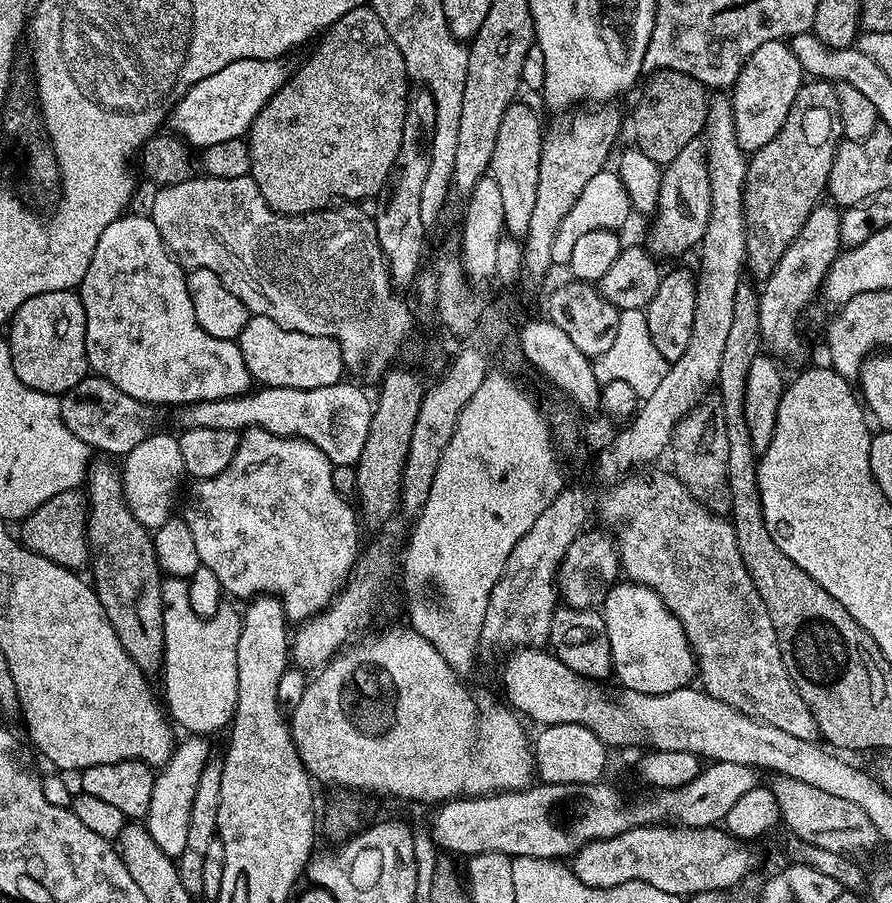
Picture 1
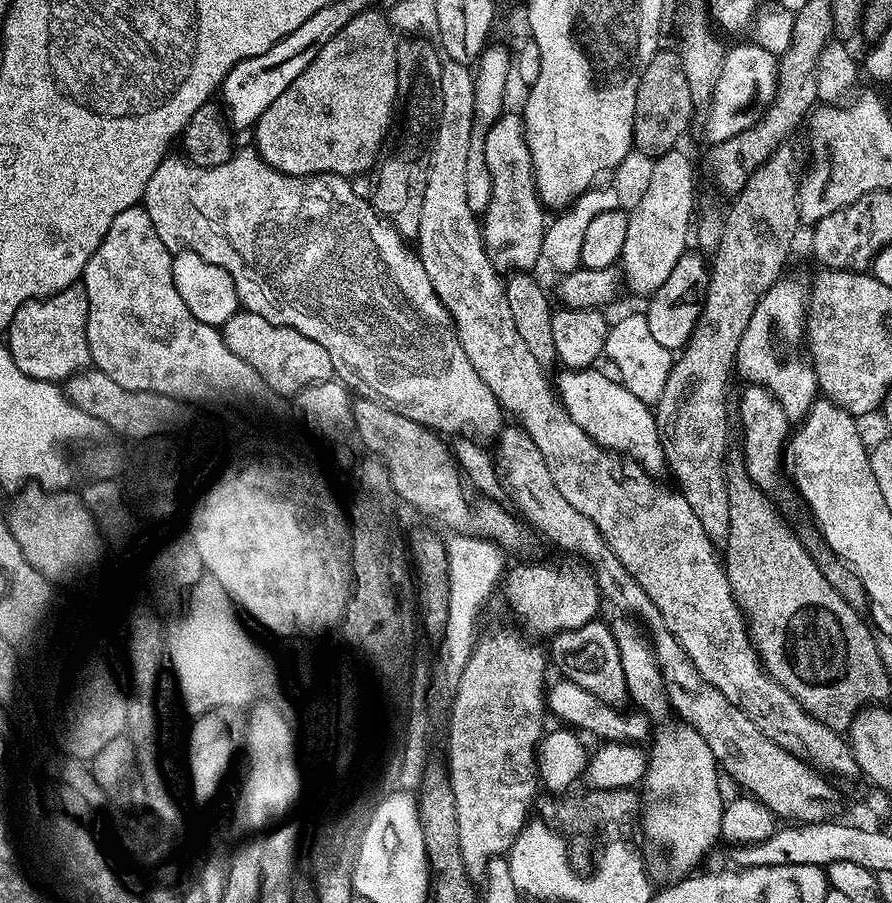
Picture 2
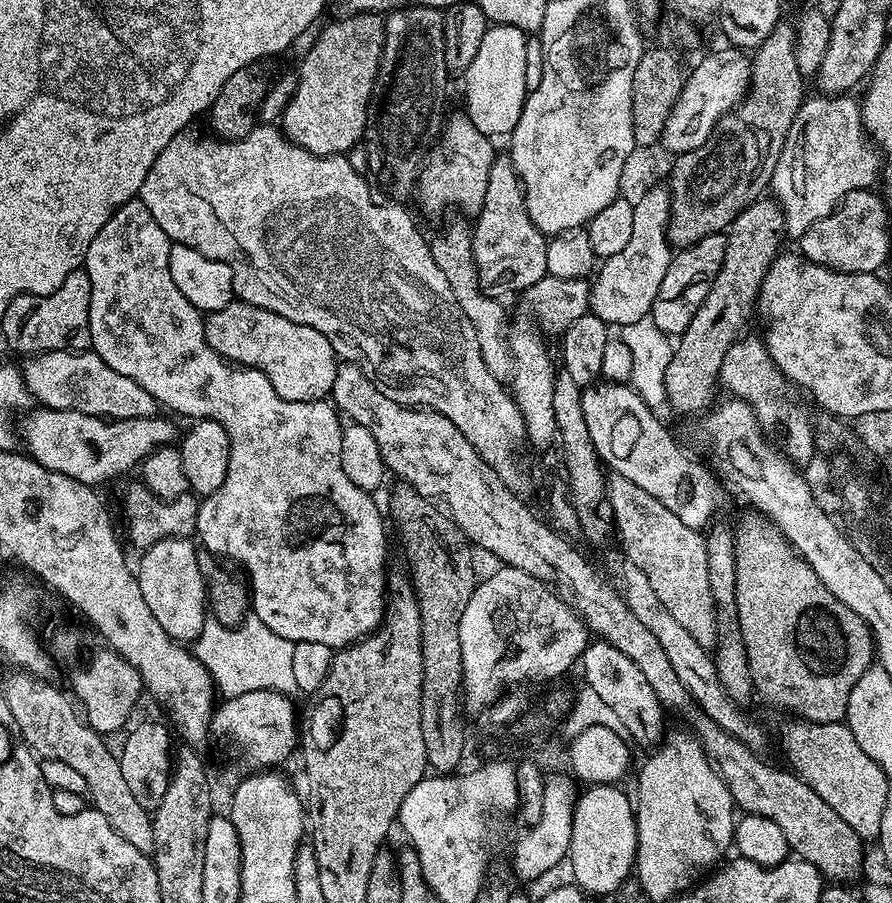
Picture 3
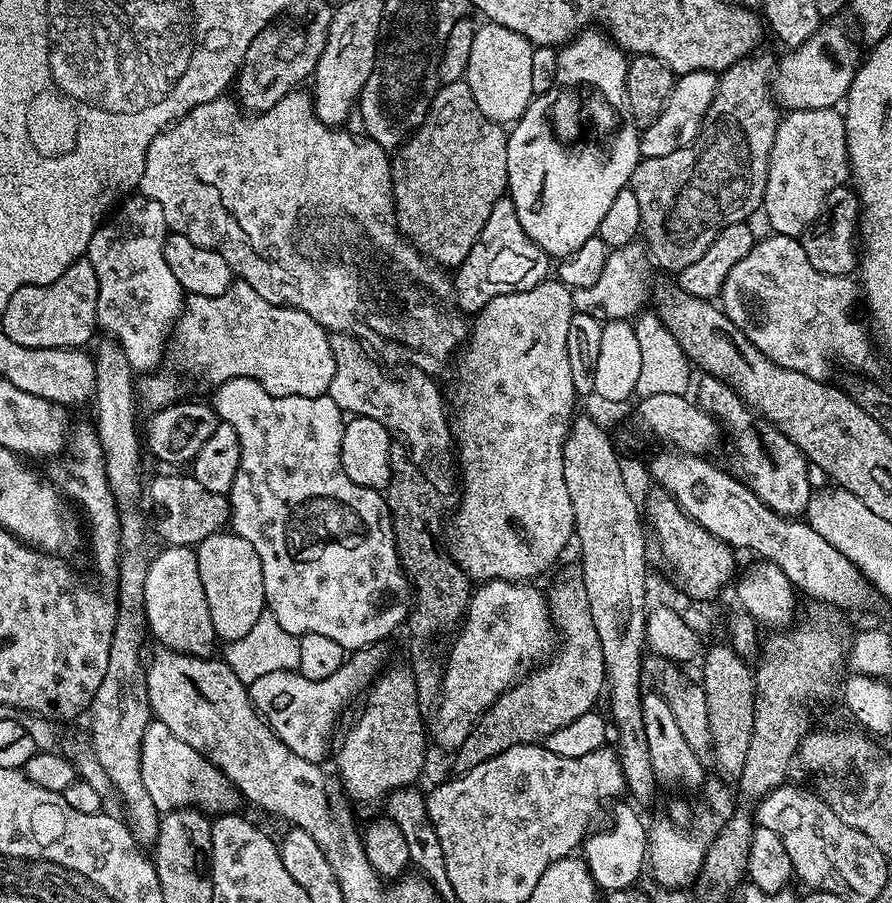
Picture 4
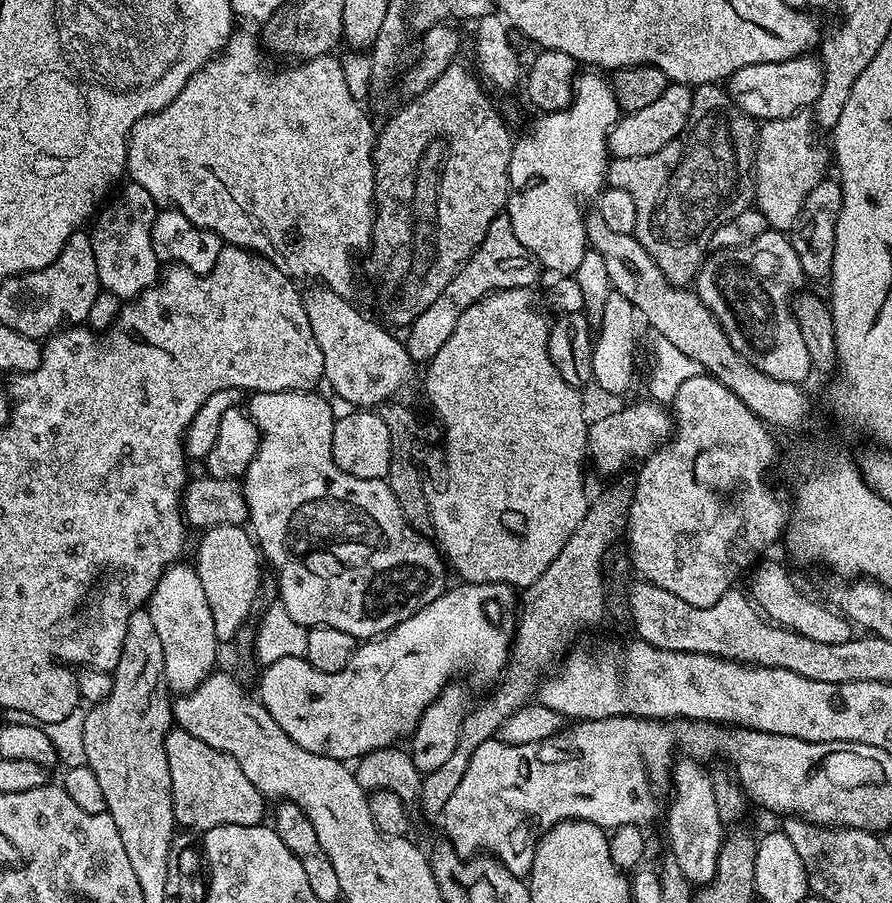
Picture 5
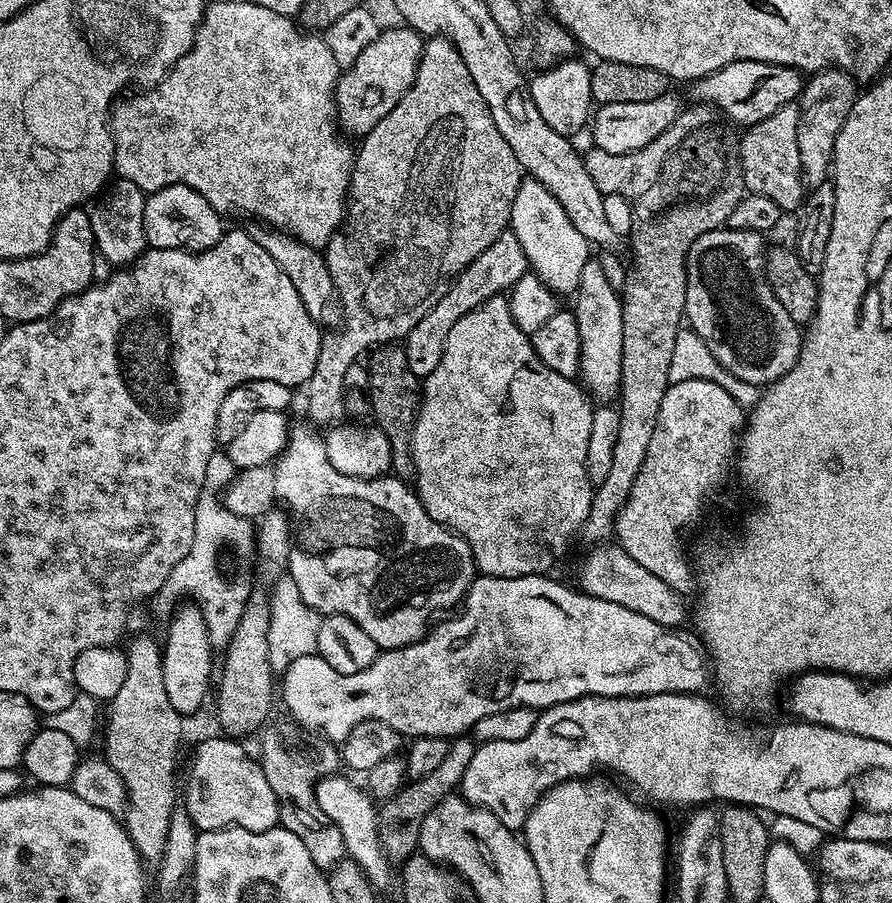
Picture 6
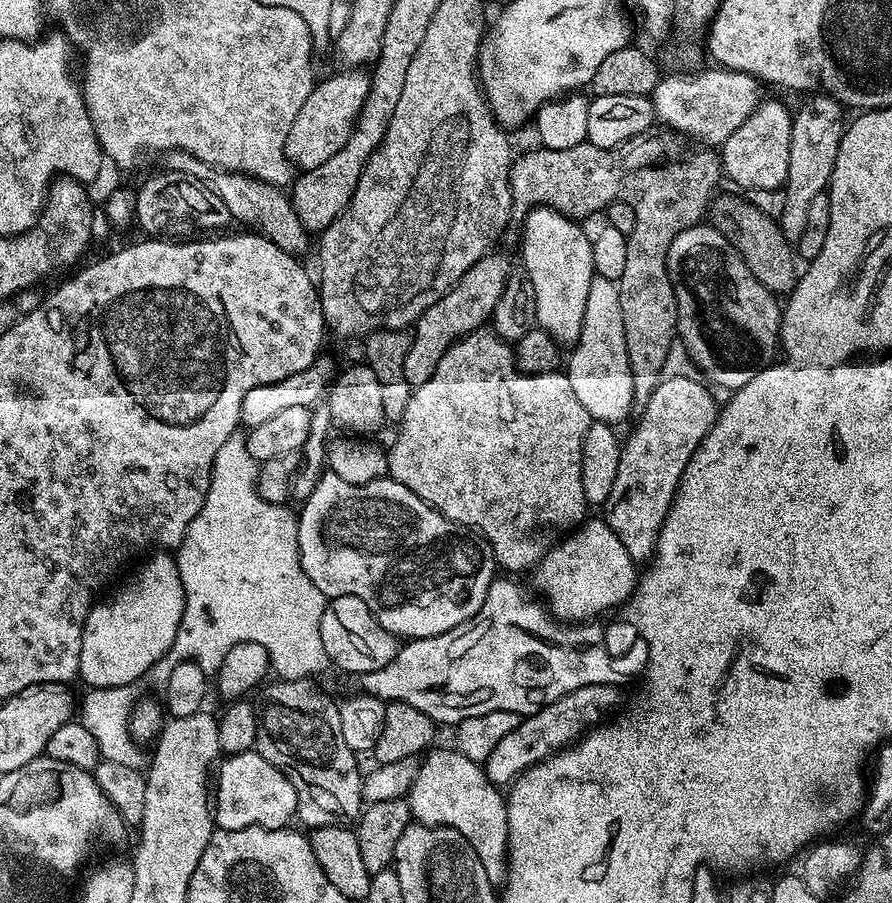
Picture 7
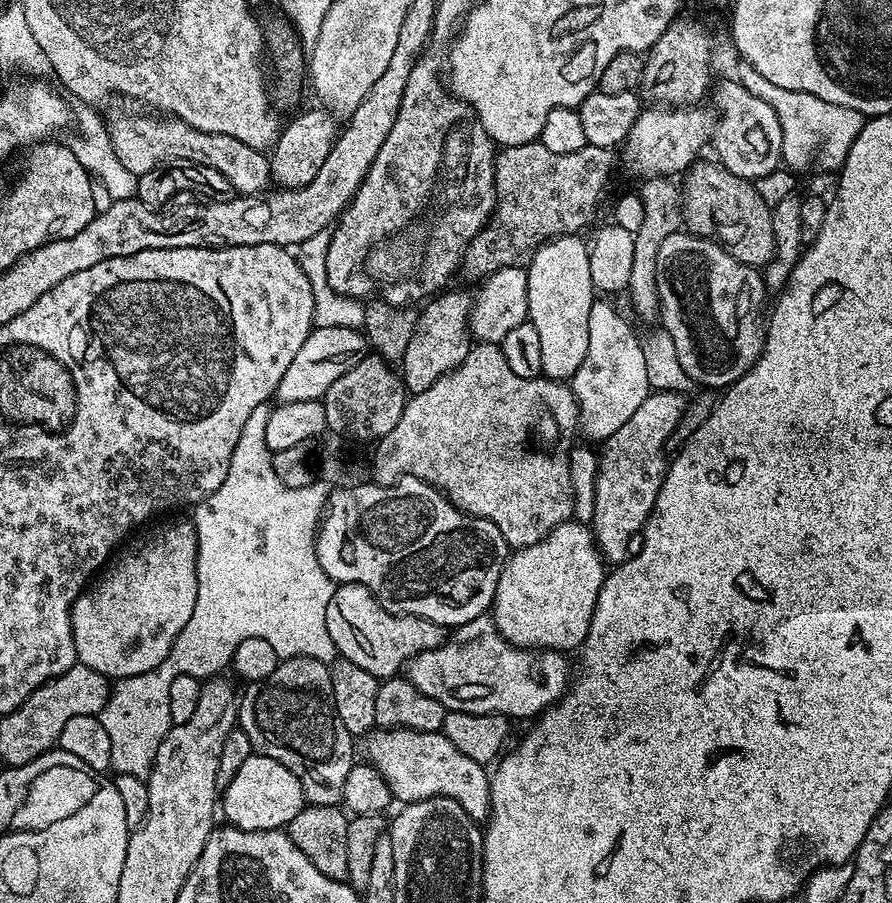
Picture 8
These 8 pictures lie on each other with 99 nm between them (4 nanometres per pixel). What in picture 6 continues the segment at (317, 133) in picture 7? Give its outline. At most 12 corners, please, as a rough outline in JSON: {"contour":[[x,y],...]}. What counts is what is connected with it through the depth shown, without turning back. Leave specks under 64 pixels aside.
{"contour":[[381,31],[336,84],[338,124],[363,138],[418,74],[425,37]]}

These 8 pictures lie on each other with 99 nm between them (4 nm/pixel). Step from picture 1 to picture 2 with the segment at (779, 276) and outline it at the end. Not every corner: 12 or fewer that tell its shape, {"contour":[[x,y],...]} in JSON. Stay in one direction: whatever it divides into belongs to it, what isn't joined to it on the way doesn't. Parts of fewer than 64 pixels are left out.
{"contour":[[791,274],[754,306],[735,367],[799,422],[820,383],[810,288]]}

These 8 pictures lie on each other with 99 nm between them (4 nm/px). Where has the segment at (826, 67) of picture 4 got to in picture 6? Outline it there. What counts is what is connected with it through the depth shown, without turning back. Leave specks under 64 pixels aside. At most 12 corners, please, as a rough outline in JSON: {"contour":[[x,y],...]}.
{"contour":[[739,60],[691,85],[697,101],[751,126],[799,101],[795,68]]}

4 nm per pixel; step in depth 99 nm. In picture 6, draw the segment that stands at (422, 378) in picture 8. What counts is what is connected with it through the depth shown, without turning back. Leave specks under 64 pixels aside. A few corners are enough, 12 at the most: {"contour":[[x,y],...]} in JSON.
{"contour":[[506,230],[452,281],[402,347],[418,378],[438,366],[450,326],[529,271]]}

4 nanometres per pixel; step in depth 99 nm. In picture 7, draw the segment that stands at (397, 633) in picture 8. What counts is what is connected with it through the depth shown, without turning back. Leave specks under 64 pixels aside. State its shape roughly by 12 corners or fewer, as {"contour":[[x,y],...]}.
{"contour":[[360,598],[325,603],[320,633],[333,665],[363,674],[398,640]]}

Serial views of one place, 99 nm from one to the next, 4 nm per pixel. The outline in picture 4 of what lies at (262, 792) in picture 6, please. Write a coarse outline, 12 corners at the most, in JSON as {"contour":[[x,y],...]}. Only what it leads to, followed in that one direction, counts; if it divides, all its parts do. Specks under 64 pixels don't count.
{"contour":[[152,718],[141,780],[160,814],[232,814],[235,786]]}

